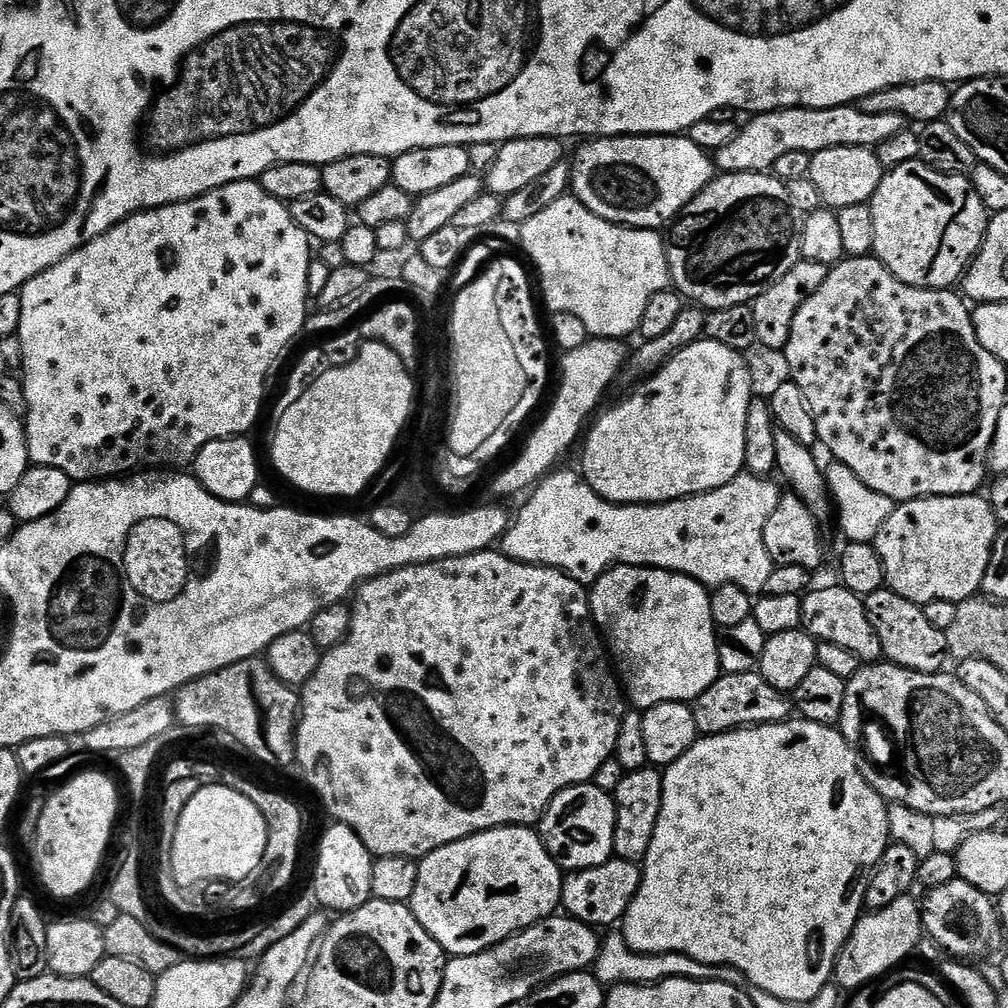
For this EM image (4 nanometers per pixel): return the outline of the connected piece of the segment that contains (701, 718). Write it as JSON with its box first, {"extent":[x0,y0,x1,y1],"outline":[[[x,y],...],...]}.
{"extent":[691,671,794,737],"outline":[[[759,671],[747,672],[746,674],[722,674],[703,694],[696,699],[691,705],[692,713],[694,714],[694,722],[696,723],[696,731],[701,737],[705,736],[720,736],[724,732],[735,732],[738,728],[751,728],[758,724],[778,724],[782,720],[787,720],[793,715],[794,704],[791,699],[785,693],[779,692],[774,686],[770,686],[770,682],[766,682],[766,678],[760,676]]]}

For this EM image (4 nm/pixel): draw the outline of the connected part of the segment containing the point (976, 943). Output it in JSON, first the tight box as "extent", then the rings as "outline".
{"extent":[922,878,1006,962],"outline":[[[959,878],[946,882],[946,886],[931,889],[927,895],[922,900],[922,911],[924,931],[929,941],[932,939],[938,947],[945,948],[949,957],[965,962],[995,957],[992,955],[1004,944],[1006,928],[1000,922],[1000,909],[993,897]]]}

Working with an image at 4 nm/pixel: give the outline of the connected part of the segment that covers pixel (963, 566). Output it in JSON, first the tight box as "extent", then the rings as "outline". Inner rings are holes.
{"extent":[875,495,998,606],"outline":[[[983,495],[924,496],[921,500],[897,503],[894,514],[886,518],[886,526],[875,538],[878,558],[882,562],[884,583],[894,594],[902,594],[910,602],[921,606],[935,600],[969,600],[982,589],[986,566],[990,566],[990,550],[996,541],[998,525],[994,510]]]}

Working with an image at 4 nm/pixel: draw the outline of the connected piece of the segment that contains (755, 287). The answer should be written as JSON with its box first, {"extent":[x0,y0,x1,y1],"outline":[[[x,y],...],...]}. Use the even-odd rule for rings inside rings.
{"extent":[666,172,802,310],"outline":[[[725,172],[713,178],[676,217],[667,233],[666,247],[675,291],[705,310],[751,304],[802,258],[798,216],[788,197],[788,186],[777,176],[762,172]]]}

